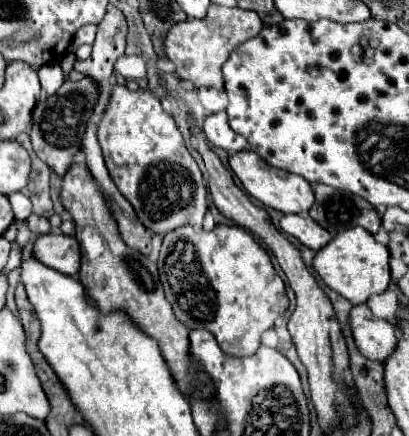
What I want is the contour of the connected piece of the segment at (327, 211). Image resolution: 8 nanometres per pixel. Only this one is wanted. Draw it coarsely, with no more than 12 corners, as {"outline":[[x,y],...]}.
{"outline":[[314,188],[308,214],[330,234],[356,224],[380,230],[378,212],[360,196]]}

